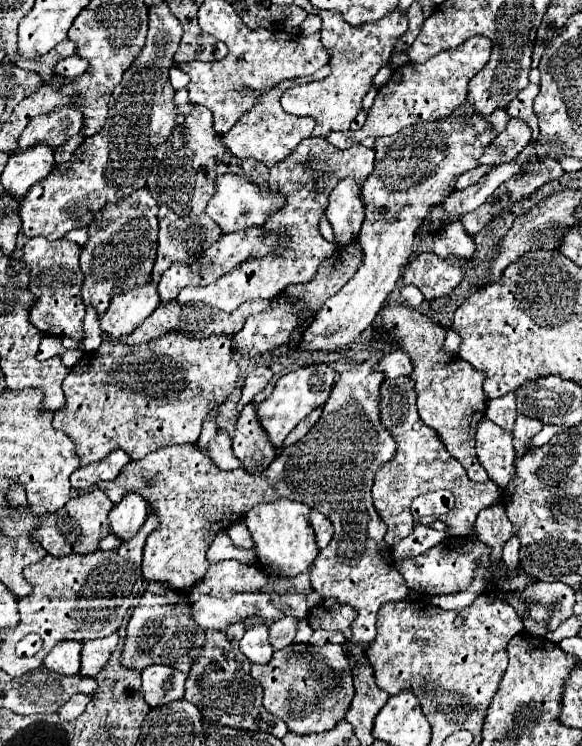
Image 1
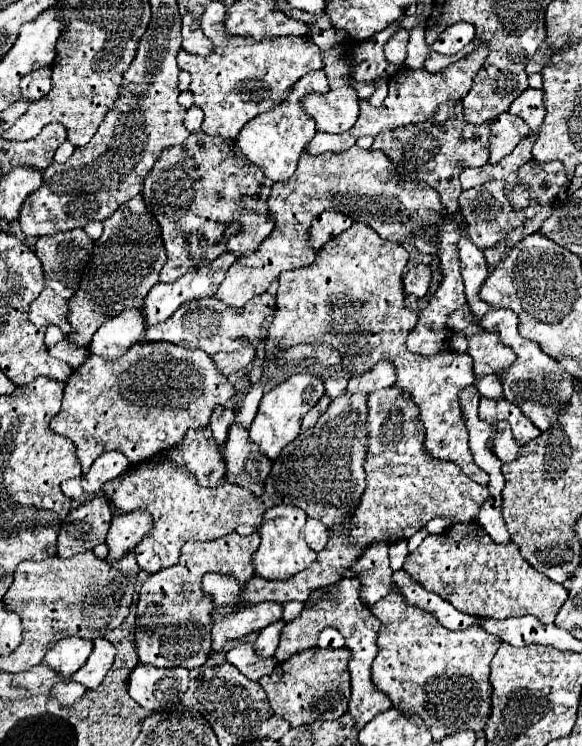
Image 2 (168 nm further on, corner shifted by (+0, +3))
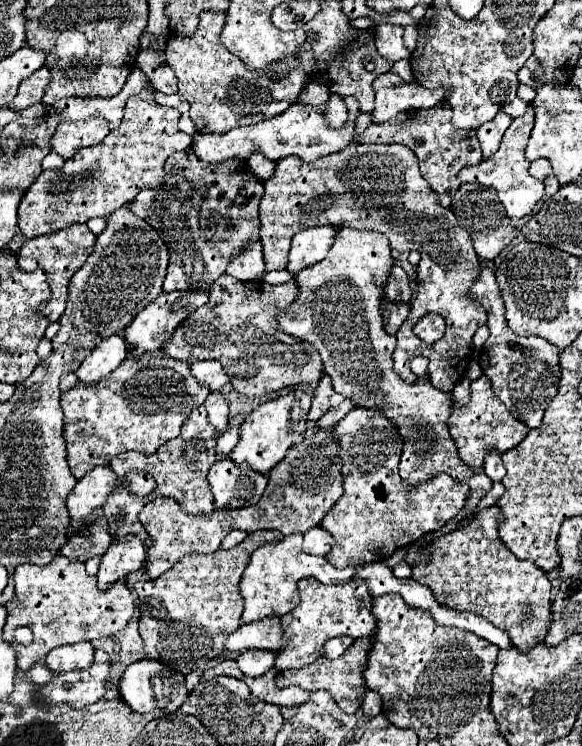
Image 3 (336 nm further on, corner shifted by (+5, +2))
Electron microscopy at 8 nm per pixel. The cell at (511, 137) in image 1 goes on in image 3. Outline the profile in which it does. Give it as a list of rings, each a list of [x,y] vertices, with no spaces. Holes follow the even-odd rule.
[[[499,111],[495,115],[495,119],[491,119],[489,123],[485,123],[485,125],[481,125],[477,129],[477,139],[481,143],[485,159],[489,159],[489,155],[493,155],[497,151],[497,147],[501,143],[501,137],[503,137],[505,129],[511,125],[511,121],[513,119],[509,115],[505,115],[503,111]]]

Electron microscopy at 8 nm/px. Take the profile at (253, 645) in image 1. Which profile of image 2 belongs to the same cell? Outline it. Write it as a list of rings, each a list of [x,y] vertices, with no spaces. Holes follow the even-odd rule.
[[[240,640],[230,652],[226,652],[226,658],[230,664],[238,666],[238,670],[246,676],[250,676],[252,680],[260,680],[262,676],[270,674],[272,668],[276,666],[276,658],[262,658],[256,654],[254,642],[248,640]]]

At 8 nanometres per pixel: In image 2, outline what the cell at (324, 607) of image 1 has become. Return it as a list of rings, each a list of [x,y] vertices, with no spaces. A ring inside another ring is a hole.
[[[342,578],[334,586],[316,590],[310,596],[310,600],[306,602],[306,608],[302,610],[302,614],[294,622],[288,622],[284,626],[282,640],[280,640],[280,646],[274,654],[274,658],[278,662],[284,662],[286,658],[290,658],[290,654],[296,654],[304,648],[314,648],[318,632],[326,626],[336,628],[346,638],[346,648],[350,650],[348,668],[350,668],[351,676],[351,698],[350,704],[348,704],[348,714],[354,718],[356,728],[362,730],[376,714],[392,708],[392,702],[372,682],[371,665],[372,658],[376,656],[378,620],[374,618],[374,614],[370,612],[368,606],[362,606],[362,600],[358,598],[358,578]]]

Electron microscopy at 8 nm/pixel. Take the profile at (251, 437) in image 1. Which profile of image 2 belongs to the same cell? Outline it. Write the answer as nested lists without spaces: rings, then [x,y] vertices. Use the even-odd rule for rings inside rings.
[[[232,424],[222,458],[226,462],[226,480],[246,486],[252,494],[262,494],[272,460],[260,452],[258,444],[250,442],[244,426]]]

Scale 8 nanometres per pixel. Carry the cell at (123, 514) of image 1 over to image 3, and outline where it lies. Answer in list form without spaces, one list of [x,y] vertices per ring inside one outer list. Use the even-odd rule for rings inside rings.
[[[125,537],[113,541],[113,547],[101,557],[99,573],[97,573],[97,587],[107,591],[113,583],[125,581],[125,577],[133,571],[139,571],[145,563],[145,547],[137,537]]]

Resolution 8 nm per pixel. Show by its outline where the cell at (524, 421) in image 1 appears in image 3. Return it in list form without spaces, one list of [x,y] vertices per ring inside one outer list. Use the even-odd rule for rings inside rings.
[[[481,375],[479,379],[471,381],[471,397],[467,405],[459,405],[453,399],[451,405],[451,415],[447,419],[449,425],[449,433],[453,435],[453,441],[459,449],[459,457],[473,469],[481,473],[483,467],[483,457],[489,451],[497,451],[497,453],[505,453],[509,449],[513,449],[517,443],[521,443],[527,435],[527,427],[513,419],[507,411],[507,407],[499,401],[499,397],[493,393],[491,383],[485,375]]]

